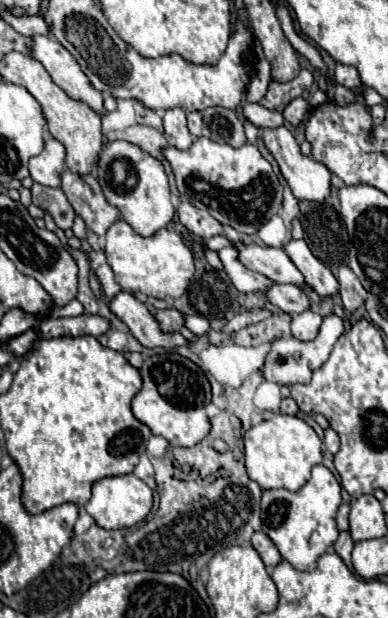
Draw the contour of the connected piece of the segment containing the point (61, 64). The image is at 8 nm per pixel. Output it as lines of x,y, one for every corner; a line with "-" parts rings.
42,34
32,36
32,48
30,48
28,56
38,60
46,68
46,72
52,76
52,80
68,96
86,102
96,112
104,112
102,92
98,92
90,86
86,74
74,62
74,58
68,54
68,50
62,48
62,44
58,44
52,36
42,36

